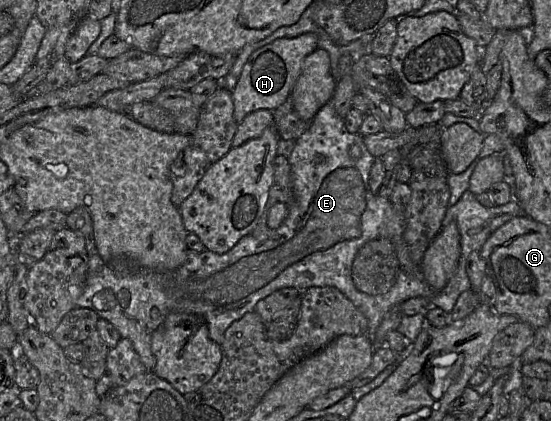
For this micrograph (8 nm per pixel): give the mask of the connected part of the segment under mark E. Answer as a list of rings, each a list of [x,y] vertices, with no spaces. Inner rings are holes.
[[[332,99],[327,102],[315,115],[314,119],[311,121],[308,129],[296,140],[295,148],[293,149],[291,155],[288,158],[291,170],[292,170],[292,187],[293,187],[293,200],[288,206],[288,215],[286,219],[283,221],[283,223],[277,228],[277,229],[271,229],[268,227],[264,232],[259,234],[258,236],[253,236],[251,233],[248,233],[244,237],[242,237],[235,245],[233,248],[231,248],[229,251],[223,253],[223,254],[218,254],[209,250],[204,250],[202,252],[196,252],[194,250],[187,250],[187,256],[185,261],[183,262],[182,265],[179,267],[172,269],[172,270],[165,270],[165,271],[154,271],[154,270],[147,270],[138,267],[135,265],[131,260],[128,258],[116,258],[114,261],[110,261],[109,263],[103,262],[102,258],[98,253],[93,254],[88,257],[88,270],[87,270],[87,280],[86,280],[86,285],[81,293],[81,295],[78,297],[76,300],[76,306],[81,307],[81,308],[89,308],[93,310],[99,318],[103,318],[113,324],[116,329],[119,331],[120,335],[123,338],[127,338],[131,341],[134,350],[136,353],[139,355],[140,360],[144,364],[144,366],[147,368],[148,371],[153,371],[154,372],[154,366],[155,366],[155,357],[152,353],[151,350],[151,338],[152,338],[152,333],[162,324],[162,322],[165,320],[167,315],[171,312],[190,312],[190,313],[196,313],[202,315],[208,325],[209,328],[209,336],[210,338],[218,343],[219,345],[222,344],[224,337],[225,337],[225,331],[227,328],[233,323],[234,321],[240,319],[244,314],[247,312],[253,311],[255,309],[255,305],[263,298],[267,297],[271,293],[273,293],[276,290],[279,290],[281,288],[296,288],[300,290],[301,292],[304,292],[305,290],[311,288],[311,287],[324,287],[324,286],[330,286],[330,287],[335,287],[339,289],[353,304],[354,306],[366,317],[368,321],[368,332],[367,336],[372,340],[374,343],[374,334],[376,332],[376,329],[378,326],[381,324],[384,316],[388,313],[388,311],[400,304],[403,301],[406,301],[408,299],[414,298],[414,297],[424,297],[427,298],[430,301],[430,306],[436,306],[438,308],[441,308],[444,312],[447,314],[450,314],[452,309],[454,308],[457,299],[459,298],[460,294],[464,291],[467,291],[471,289],[471,283],[469,280],[469,277],[467,275],[467,260],[469,258],[469,255],[473,251],[480,251],[489,236],[496,231],[498,228],[500,228],[502,225],[510,221],[511,219],[519,216],[523,216],[524,211],[522,210],[521,206],[516,200],[513,200],[514,198],[514,187],[512,186],[512,199],[509,201],[509,203],[501,206],[493,206],[491,208],[484,207],[481,205],[475,195],[471,193],[469,190],[465,191],[459,201],[451,206],[448,207],[447,212],[445,214],[445,217],[442,222],[442,226],[448,225],[450,222],[456,222],[459,233],[460,233],[460,246],[461,246],[461,252],[460,252],[460,257],[458,260],[458,265],[457,268],[453,274],[453,276],[450,278],[448,281],[447,285],[440,291],[435,291],[433,290],[426,280],[424,279],[422,270],[421,270],[421,265],[418,265],[414,263],[410,256],[409,256],[409,251],[408,247],[403,240],[403,232],[405,230],[405,216],[399,211],[396,210],[395,206],[390,202],[389,199],[380,197],[377,194],[373,194],[370,190],[369,187],[369,175],[371,171],[371,167],[374,163],[375,158],[369,153],[367,150],[364,141],[363,141],[363,136],[361,134],[351,134],[350,132],[347,131],[344,120],[341,118],[335,108],[334,104],[332,102]],[[379,238],[385,238],[388,239],[394,246],[395,253],[397,255],[397,259],[399,261],[399,270],[397,273],[396,281],[394,285],[390,288],[388,292],[385,294],[381,295],[369,295],[366,293],[363,293],[359,291],[352,280],[352,263],[353,260],[359,251],[359,249],[367,242],[374,240],[374,239],[379,239]]]

